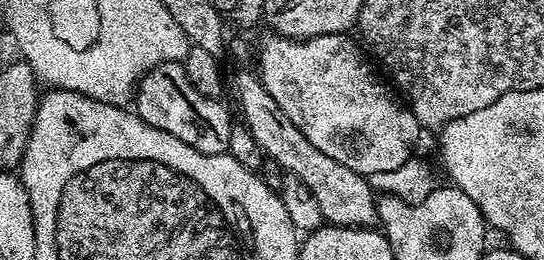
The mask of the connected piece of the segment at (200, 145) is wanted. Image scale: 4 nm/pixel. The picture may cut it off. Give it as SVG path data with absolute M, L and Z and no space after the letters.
M161 62L142 75L135 87L135 113L147 124L163 132L171 132L183 144L191 144L204 154L223 154L229 148L231 119L216 98L199 96L187 80L187 72L181 62Z

